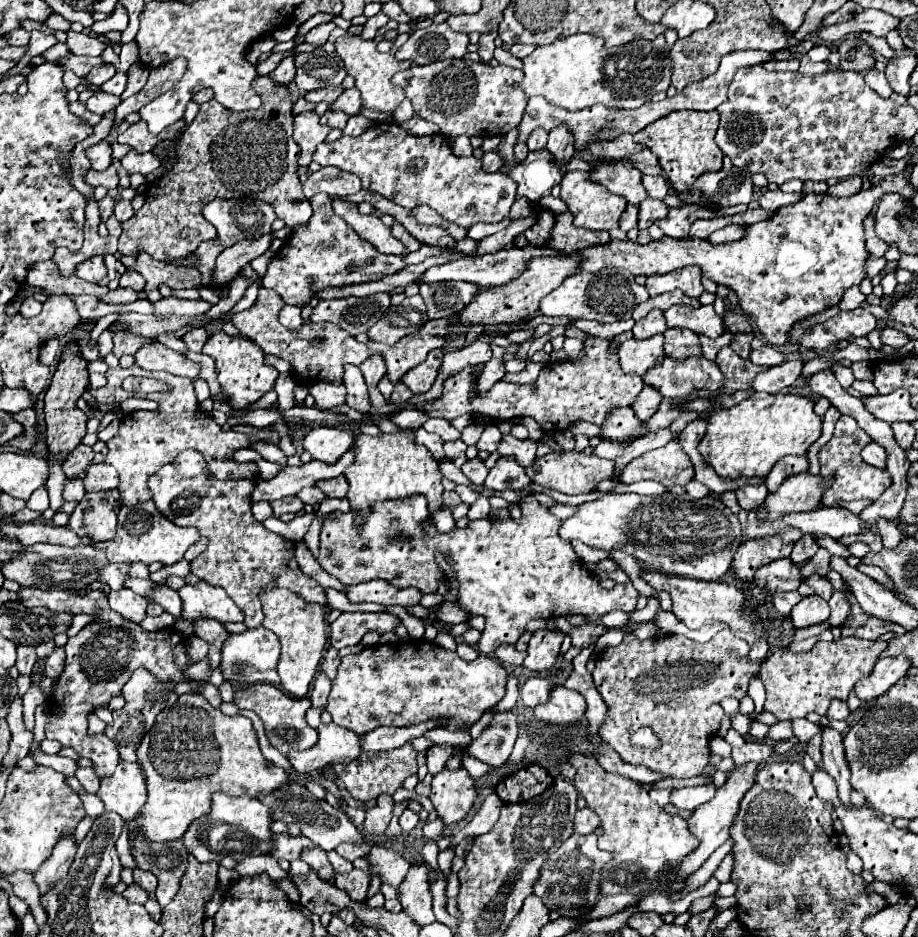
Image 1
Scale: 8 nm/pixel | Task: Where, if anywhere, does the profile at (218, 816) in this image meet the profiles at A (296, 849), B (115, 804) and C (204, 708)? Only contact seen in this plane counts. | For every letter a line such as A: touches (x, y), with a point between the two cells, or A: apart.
A: touches (275, 844)
B: apart
C: touches (211, 805)

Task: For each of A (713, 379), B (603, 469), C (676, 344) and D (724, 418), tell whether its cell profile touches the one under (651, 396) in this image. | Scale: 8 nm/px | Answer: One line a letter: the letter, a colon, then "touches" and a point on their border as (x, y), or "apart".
A: touches (655, 389)
B: apart
C: apart
D: apart

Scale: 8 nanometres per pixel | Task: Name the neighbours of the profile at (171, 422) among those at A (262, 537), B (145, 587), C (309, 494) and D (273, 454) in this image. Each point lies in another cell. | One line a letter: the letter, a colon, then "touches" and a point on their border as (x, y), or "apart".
A: touches (206, 467)
B: apart
C: apart
D: touches (264, 442)

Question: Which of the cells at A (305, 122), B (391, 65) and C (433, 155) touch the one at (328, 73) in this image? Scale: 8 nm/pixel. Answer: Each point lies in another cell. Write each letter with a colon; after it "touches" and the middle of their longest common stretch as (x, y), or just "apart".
A: apart
B: touches (342, 61)
C: apart

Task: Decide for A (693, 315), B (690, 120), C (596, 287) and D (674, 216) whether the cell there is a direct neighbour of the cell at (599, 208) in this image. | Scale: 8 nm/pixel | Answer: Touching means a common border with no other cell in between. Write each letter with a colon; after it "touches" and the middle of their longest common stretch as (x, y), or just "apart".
A: apart
B: apart
C: apart
D: apart

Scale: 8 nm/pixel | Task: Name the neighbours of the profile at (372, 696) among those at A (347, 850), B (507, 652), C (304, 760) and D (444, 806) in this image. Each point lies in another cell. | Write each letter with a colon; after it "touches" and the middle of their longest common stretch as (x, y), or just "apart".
A: apart
B: touches (498, 660)
C: touches (346, 728)
D: apart

